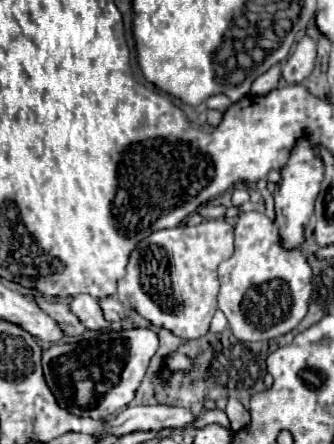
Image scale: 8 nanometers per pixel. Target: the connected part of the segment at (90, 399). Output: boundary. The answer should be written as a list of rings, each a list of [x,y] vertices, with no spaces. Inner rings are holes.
[[[134,327],[122,331],[102,331],[92,339],[82,339],[78,343],[56,343],[46,349],[42,355],[44,377],[58,399],[58,405],[66,407],[74,415],[106,419],[134,399],[156,349],[158,335],[152,329]]]

